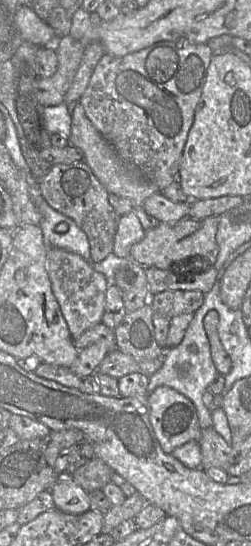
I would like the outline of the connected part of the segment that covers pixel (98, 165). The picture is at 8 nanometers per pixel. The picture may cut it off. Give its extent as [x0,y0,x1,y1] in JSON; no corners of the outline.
[68,101,159,208]

